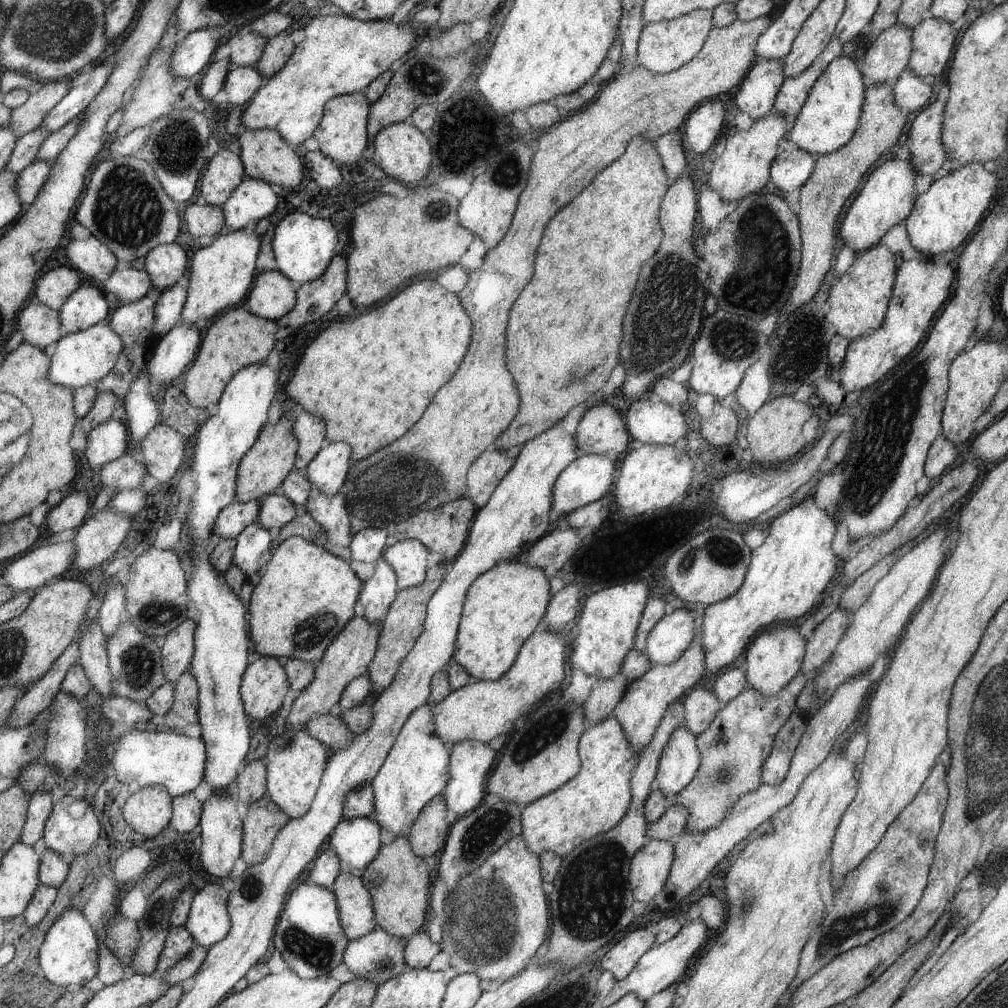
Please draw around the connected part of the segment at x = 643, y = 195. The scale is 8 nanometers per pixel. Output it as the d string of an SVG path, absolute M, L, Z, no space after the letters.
M637 137L628 144L624 155L616 160L616 162L609 164L602 172L599 172L598 176L594 178L593 182L580 195L576 196L568 205L562 207L556 213L556 216L548 221L544 238L542 238L542 244L540 244L538 254L536 254L536 272L534 272L534 278L530 282L530 288L526 288L526 292L520 294L520 298L514 302L514 306L510 310L510 374L514 376L521 401L516 418L512 419L508 428L497 440L498 449L506 451L512 448L512 446L522 446L535 436L538 436L538 434L546 432L548 428L552 428L557 423L560 423L562 418L574 406L586 402L592 394L596 394L609 380L608 372L612 372L612 368L618 362L618 348L620 348L620 342L622 342L622 336L624 336L624 332L622 332L622 318L624 318L624 314L628 310L628 302L630 302L630 298L634 294L640 268L650 258L653 258L663 239L659 212L666 191L669 190L669 186L670 175L663 164L662 156L658 152L657 145L652 140L649 140L649 138Z

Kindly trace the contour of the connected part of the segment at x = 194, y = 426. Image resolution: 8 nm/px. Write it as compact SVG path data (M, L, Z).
M172 385L164 390L164 399L158 405L159 423L177 430L186 438L196 435L210 416L206 407L195 407L183 390Z

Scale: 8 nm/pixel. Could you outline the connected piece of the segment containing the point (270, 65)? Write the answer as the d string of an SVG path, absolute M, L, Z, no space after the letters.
M286 31L269 38L260 60L255 64L265 80L280 73L294 52L295 45Z

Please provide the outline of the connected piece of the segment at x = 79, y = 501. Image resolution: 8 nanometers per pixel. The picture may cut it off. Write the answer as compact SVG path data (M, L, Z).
M66 491L62 501L45 516L47 530L53 534L68 528L78 529L91 511L92 502L86 492Z

